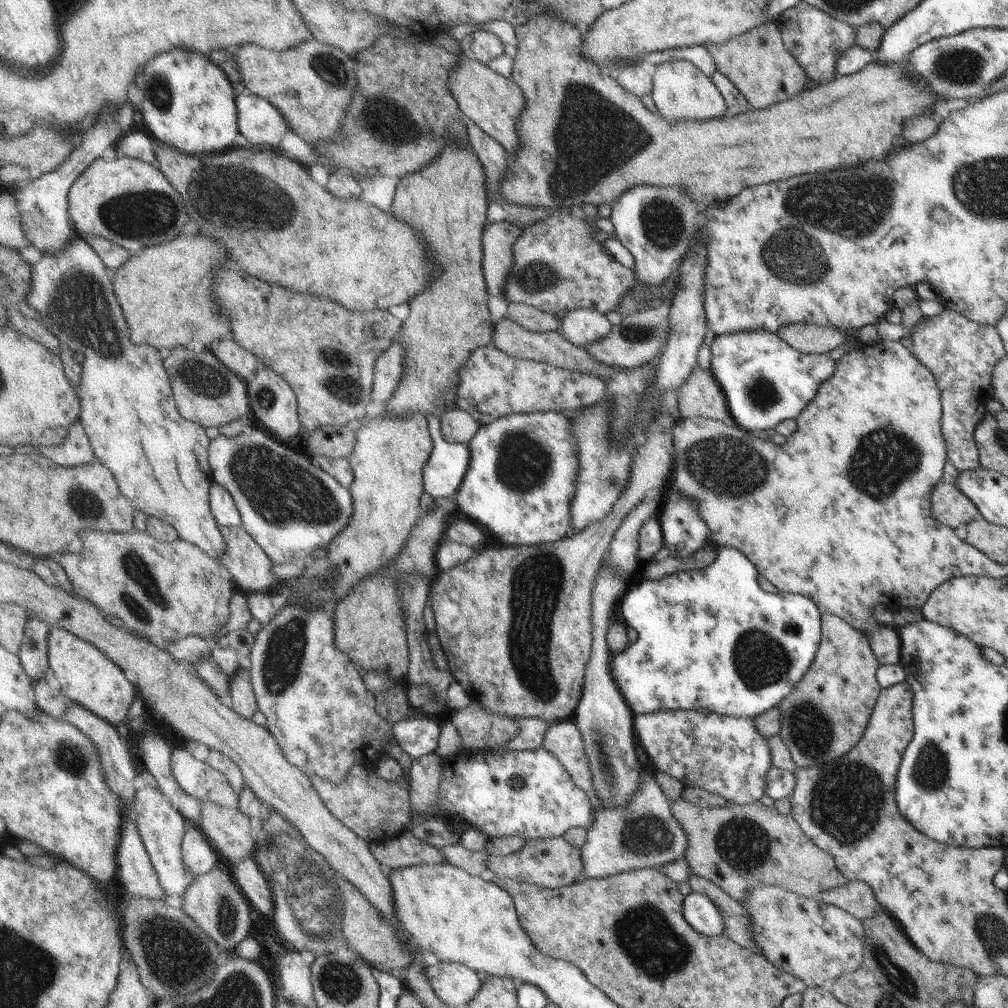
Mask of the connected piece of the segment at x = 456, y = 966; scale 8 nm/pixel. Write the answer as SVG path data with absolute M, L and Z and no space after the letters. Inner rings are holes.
M438 961L423 968L423 973L440 999L449 1007L468 1004L483 983L465 964Z

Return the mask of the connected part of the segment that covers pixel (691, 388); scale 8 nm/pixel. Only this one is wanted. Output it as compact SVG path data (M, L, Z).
M698 364L693 368L693 374L677 388L674 398L680 411L681 418L688 417L706 417L714 420L721 420L727 425L734 425L735 420L729 413L729 405L725 399L725 393L722 392L718 380L713 375L711 369L703 370Z

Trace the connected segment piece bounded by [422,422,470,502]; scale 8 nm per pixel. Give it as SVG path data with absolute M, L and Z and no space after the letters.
M431 422L433 450L422 469L424 491L436 502L454 498L468 468L469 444L451 443L440 437L437 422Z

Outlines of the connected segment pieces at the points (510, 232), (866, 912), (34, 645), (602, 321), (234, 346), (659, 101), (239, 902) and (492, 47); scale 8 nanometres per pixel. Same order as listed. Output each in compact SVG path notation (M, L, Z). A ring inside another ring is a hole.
M506 220L494 222L486 228L484 269L488 294L506 301L507 279L511 269L516 266L514 248L523 234L523 228L518 228Z
M848 881L845 885L826 889L826 892L821 892L821 898L825 903L845 909L859 920L873 917L878 909L884 909L877 903L870 885L862 881Z
M32 613L27 622L27 632L22 641L23 650L20 655L24 668L34 681L44 679L46 670L52 667L49 651L51 647L49 639L51 631L48 624L44 624L42 620L35 618L35 615Z
M576 309L566 313L559 332L574 346L586 345L604 339L613 330L606 314L594 309Z
M234 337L221 341L214 353L235 373L246 377L248 380L254 378L256 371L262 364L258 355L242 346Z
M672 59L657 64L653 75L651 94L657 105L656 112L669 121L705 121L717 119L725 114L726 105L724 94L704 75L696 65L685 59Z
M214 867L209 873L201 874L188 887L179 903L185 911L219 944L223 946L225 956L233 953L238 944L242 944L252 930L252 904L241 887L232 880L232 875L222 868Z
M476 30L463 36L461 54L481 63L490 62L505 52L504 44L492 32Z

